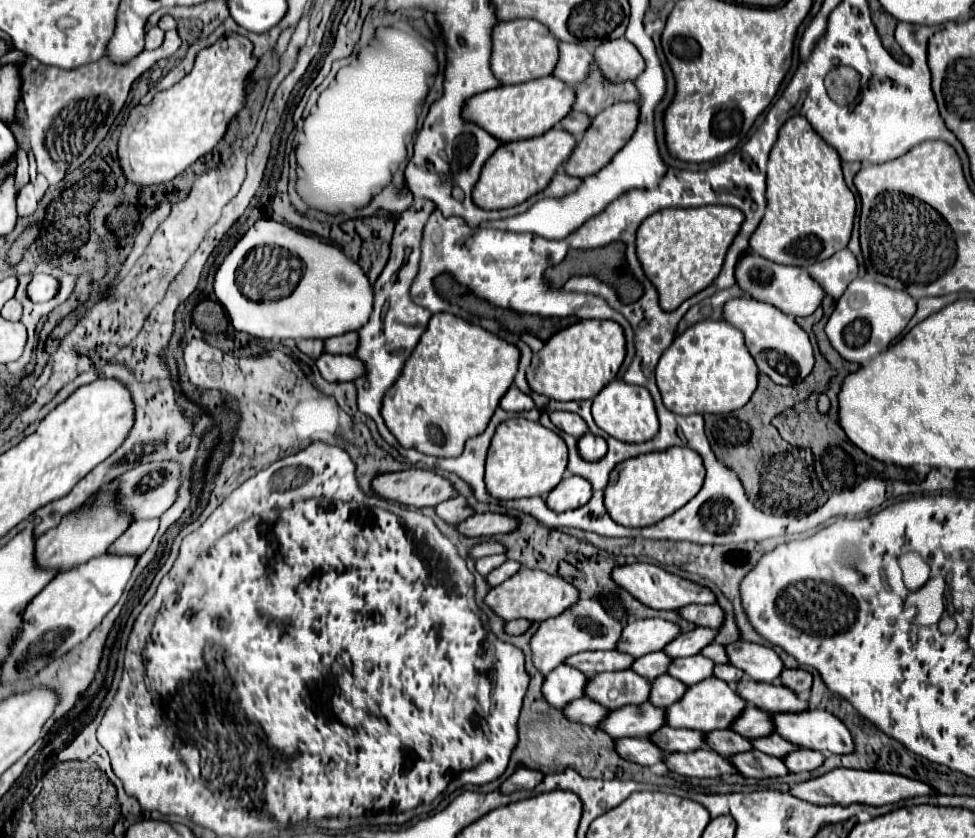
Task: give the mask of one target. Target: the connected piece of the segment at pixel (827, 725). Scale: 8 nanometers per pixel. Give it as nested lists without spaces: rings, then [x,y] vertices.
[[[809,709],[801,713],[779,713],[773,715],[773,723],[775,733],[805,749],[837,755],[855,751],[853,735],[847,731],[847,725],[827,711]]]

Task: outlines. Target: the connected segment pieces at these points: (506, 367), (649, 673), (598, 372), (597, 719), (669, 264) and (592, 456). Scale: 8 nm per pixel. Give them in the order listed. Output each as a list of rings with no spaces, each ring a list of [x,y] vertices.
[[[435,313],[419,345],[407,359],[401,377],[391,387],[391,391],[387,391],[381,415],[389,431],[405,449],[417,449],[433,457],[461,455],[467,439],[481,435],[487,429],[491,415],[499,407],[499,399],[513,385],[513,379],[519,371],[519,359],[521,351],[513,343],[497,337],[495,333],[475,323],[469,323],[453,313]]]
[[[657,651],[651,655],[639,657],[631,669],[647,679],[657,679],[659,675],[667,675],[667,667],[671,667],[669,663],[673,663],[673,659],[669,655],[665,655],[663,651]]]
[[[582,319],[579,323],[555,333],[539,351],[537,381],[541,393],[555,401],[593,399],[607,383],[611,383],[625,361],[625,333],[611,320]]]
[[[577,699],[573,703],[569,703],[563,711],[567,715],[567,719],[575,721],[575,723],[583,723],[583,725],[599,725],[603,723],[603,715],[607,715],[607,707],[595,703],[593,699]]]
[[[729,205],[697,209],[663,209],[647,217],[637,235],[637,253],[645,275],[657,287],[663,311],[675,311],[687,297],[713,285],[725,263],[727,249],[743,225],[743,213]]]
[[[585,433],[583,437],[579,437],[577,447],[579,447],[579,455],[585,461],[599,461],[607,455],[607,441],[593,433]]]

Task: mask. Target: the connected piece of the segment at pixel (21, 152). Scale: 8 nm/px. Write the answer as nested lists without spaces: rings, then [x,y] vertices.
[[[19,145],[17,147],[17,169],[15,169],[15,179],[17,179],[17,191],[29,181],[29,161],[25,149]]]

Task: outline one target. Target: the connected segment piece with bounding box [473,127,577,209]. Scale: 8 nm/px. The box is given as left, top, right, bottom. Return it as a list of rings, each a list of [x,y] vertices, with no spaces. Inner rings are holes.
[[[553,127],[551,131],[539,137],[503,143],[481,171],[481,177],[473,191],[475,203],[481,209],[507,209],[527,201],[549,185],[555,171],[569,159],[575,145],[577,139],[563,127]]]

